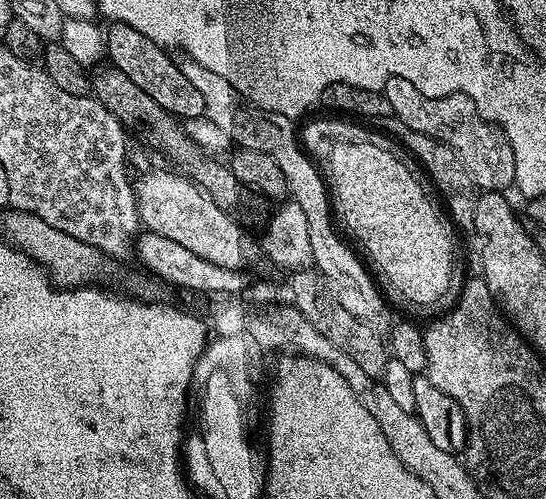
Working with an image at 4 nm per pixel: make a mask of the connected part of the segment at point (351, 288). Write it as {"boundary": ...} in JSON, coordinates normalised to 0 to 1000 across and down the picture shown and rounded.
{"boundary":[[[341,118],[332,124],[332,134],[337,150],[344,150],[352,174],[359,174],[359,182],[366,182],[374,198],[375,240],[390,257],[394,251],[410,273],[423,275],[432,287],[430,293],[489,307],[513,335],[529,393],[549,415],[549,423],[557,423],[564,443],[564,481],[571,487],[573,537],[590,549],[608,591],[615,591],[615,607],[623,607],[630,623],[652,631],[652,639],[676,651],[694,671],[705,669],[718,649],[714,619],[707,613],[690,567],[678,557],[679,541],[676,537],[670,541],[663,533],[665,517],[661,513],[656,517],[619,477],[619,467],[612,461],[614,437],[608,433],[608,395],[601,385],[599,357],[592,349],[590,355],[582,349],[582,339],[575,333],[581,329],[557,305],[540,244],[533,236],[502,226],[491,214],[474,214],[460,206],[421,168],[418,158],[405,156],[401,146],[381,142],[381,134],[366,134],[366,126]]]}

